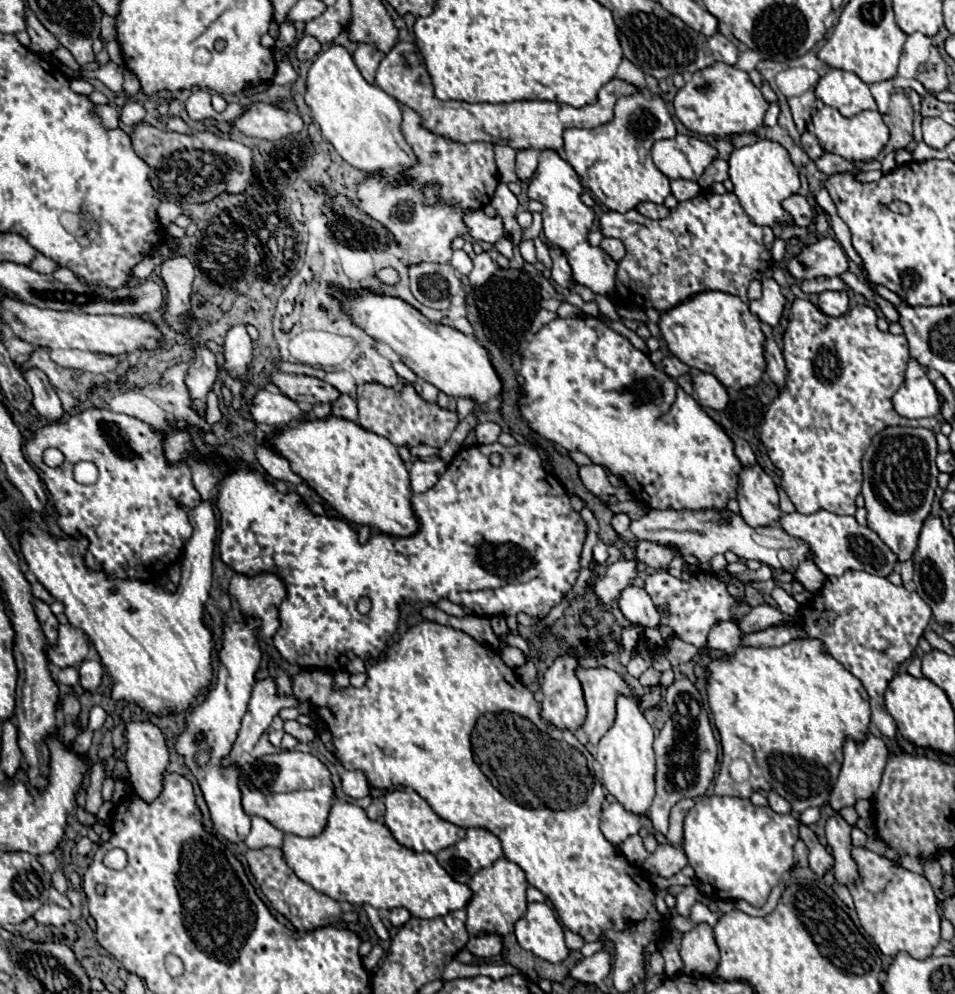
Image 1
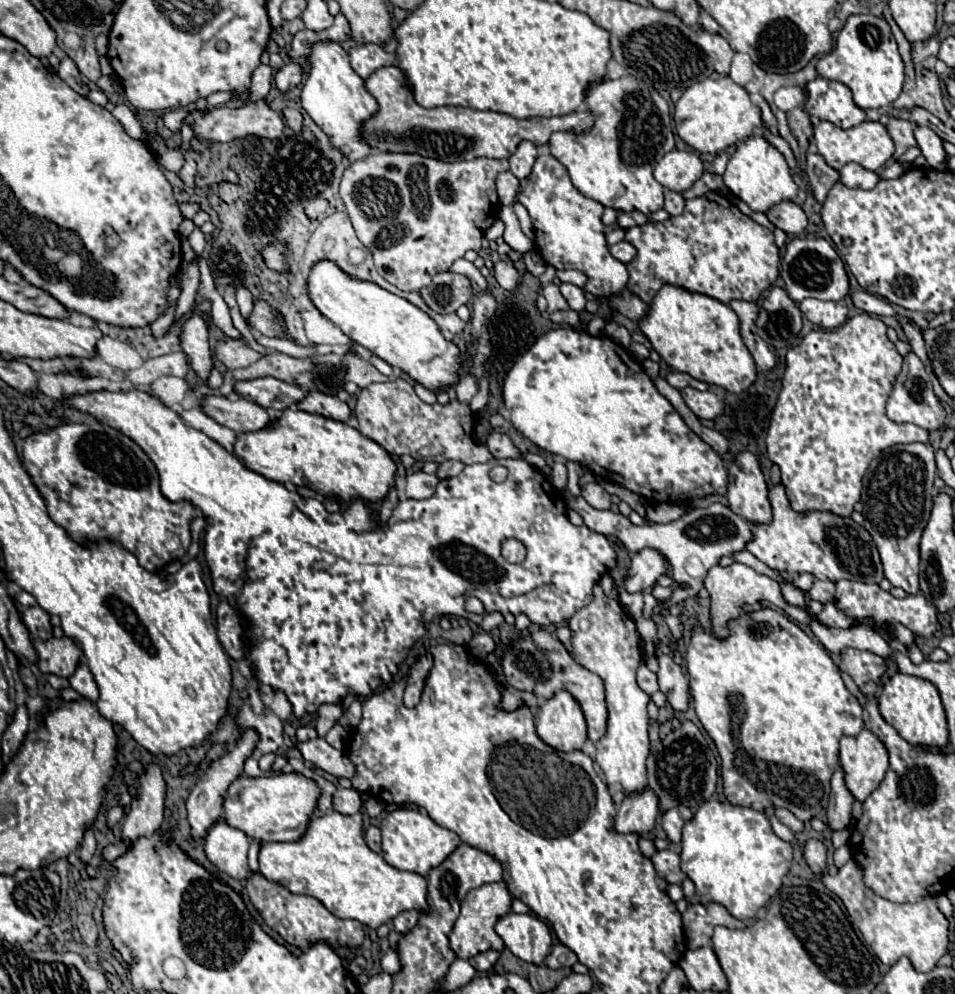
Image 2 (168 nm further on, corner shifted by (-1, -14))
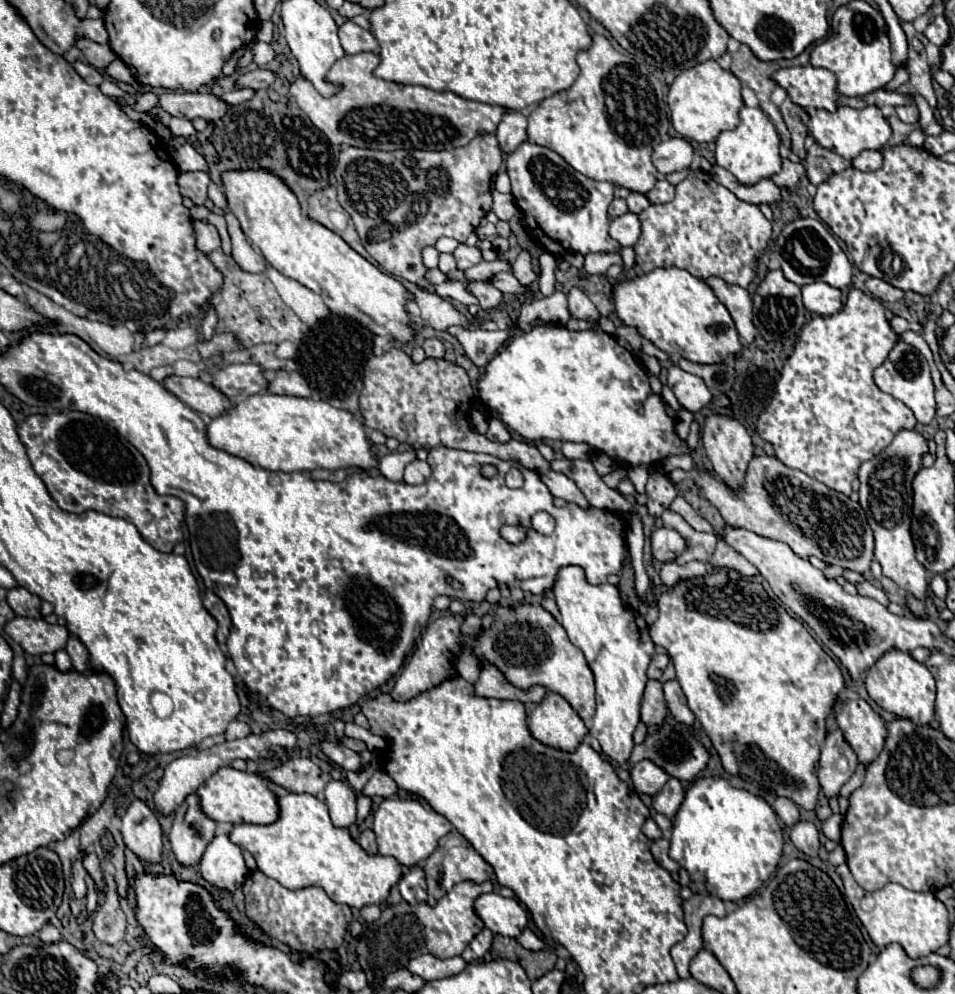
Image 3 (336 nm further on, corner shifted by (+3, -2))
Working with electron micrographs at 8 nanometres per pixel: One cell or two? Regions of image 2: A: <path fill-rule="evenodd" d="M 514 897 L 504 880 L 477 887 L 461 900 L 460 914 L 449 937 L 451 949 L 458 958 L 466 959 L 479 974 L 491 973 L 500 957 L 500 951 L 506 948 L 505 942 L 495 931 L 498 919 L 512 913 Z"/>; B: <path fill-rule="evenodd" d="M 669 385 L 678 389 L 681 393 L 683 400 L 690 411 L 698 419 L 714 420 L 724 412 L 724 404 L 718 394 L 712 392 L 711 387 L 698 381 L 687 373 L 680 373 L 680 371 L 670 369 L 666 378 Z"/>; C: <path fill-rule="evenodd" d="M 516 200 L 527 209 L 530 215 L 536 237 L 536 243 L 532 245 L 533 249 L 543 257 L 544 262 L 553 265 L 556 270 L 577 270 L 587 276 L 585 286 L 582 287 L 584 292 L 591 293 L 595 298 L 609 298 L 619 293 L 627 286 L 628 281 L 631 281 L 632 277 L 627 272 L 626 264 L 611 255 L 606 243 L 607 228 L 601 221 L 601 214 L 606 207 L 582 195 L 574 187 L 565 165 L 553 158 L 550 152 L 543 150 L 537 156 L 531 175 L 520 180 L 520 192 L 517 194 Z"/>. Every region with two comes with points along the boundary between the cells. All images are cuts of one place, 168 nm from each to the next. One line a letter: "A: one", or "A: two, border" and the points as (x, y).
A: two, border (499, 952), (493, 949), (484, 950), (467, 959)
B: two, border (710, 389), (699, 390), (692, 386), (686, 386), (680, 392)
C: one

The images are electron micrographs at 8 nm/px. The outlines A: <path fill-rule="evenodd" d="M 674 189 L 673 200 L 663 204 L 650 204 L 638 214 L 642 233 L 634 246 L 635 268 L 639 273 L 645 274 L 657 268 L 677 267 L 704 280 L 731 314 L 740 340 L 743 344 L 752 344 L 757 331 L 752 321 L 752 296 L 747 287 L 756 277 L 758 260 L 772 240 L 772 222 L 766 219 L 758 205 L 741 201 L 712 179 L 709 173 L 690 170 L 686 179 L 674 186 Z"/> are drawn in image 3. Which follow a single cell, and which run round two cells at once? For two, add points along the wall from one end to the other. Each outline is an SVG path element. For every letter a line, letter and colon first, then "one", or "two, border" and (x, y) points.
A: two, border (704, 280), (709, 275), (715, 275), (720, 276), (727, 282), (746, 288)

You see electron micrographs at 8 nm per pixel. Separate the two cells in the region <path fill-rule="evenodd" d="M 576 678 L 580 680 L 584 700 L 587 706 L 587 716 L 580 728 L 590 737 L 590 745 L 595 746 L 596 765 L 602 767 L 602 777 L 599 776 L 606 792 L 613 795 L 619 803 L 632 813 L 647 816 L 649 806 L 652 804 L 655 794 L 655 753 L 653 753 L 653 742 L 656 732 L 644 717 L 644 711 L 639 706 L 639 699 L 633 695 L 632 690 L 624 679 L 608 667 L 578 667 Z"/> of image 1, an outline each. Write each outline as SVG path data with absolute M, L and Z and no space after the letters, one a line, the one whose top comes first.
M578 667L576 678L580 680L587 716L580 728L590 737L590 745L596 746L616 718L617 694L633 695L624 679L608 667Z
M617 694L616 718L608 732L596 744L596 765L602 767L599 776L606 792L613 795L619 803L632 813L647 816L655 794L655 753L653 742L656 732L644 717L639 699L634 695Z

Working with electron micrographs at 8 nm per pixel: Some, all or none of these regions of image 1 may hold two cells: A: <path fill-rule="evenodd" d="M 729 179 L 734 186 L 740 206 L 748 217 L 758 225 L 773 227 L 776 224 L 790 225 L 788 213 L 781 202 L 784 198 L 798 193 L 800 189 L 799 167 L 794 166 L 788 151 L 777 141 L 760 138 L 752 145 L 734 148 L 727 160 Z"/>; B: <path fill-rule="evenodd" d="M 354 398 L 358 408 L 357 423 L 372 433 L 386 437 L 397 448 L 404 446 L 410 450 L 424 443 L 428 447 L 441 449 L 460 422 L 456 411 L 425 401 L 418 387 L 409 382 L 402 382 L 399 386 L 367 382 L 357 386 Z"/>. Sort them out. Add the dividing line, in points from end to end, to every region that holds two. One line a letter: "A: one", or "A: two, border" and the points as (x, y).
A: one
B: one

